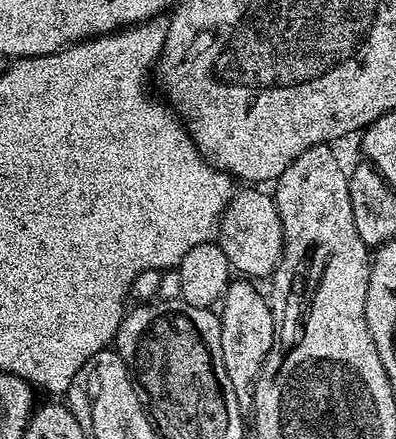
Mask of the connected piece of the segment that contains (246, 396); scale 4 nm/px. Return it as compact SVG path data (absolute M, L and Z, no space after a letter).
M234 278L219 304L223 365L227 368L227 377L243 409L252 408L253 383L259 377L267 353L273 348L273 340L277 333L277 324L273 321L273 308L267 302L266 296L264 299L257 292L257 287L258 284L248 278Z

